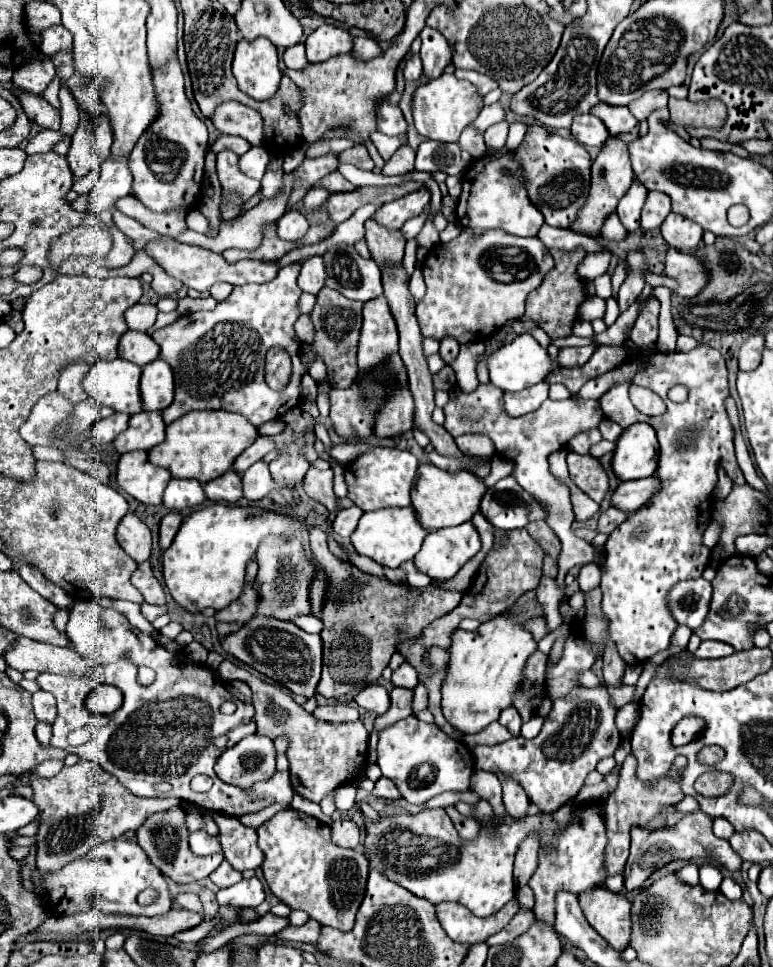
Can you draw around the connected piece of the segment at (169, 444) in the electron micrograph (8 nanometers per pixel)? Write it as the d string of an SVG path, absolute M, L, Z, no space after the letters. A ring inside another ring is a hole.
M193 410L167 426L167 438L149 450L149 462L163 466L173 478L195 478L201 484L225 474L235 458L259 438L257 428L237 412Z

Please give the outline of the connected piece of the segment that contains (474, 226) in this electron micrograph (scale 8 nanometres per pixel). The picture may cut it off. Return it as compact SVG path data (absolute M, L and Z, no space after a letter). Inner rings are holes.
M507 150L497 160L481 158L469 166L469 170L463 174L463 192L457 200L455 214L457 220L469 226L475 234L499 228L513 236L537 236L539 228L545 222L525 192L525 176L521 172L521 164L515 160L515 150ZM499 168L507 168L509 174L499 174Z

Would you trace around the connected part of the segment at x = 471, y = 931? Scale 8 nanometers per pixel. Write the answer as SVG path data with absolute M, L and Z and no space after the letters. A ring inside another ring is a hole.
M517 898L487 918L473 916L461 904L453 904L453 902L437 904L437 916L439 916L439 922L445 928L447 936L459 944L469 944L469 946L481 944L491 934L503 930L505 924L517 914L517 910L519 910Z

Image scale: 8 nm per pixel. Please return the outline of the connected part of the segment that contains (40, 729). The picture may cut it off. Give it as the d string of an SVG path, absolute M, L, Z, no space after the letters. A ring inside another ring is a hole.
M37 722L35 736L37 736L37 740L39 740L43 746L49 746L49 740L51 740L51 724L49 724L49 722Z

